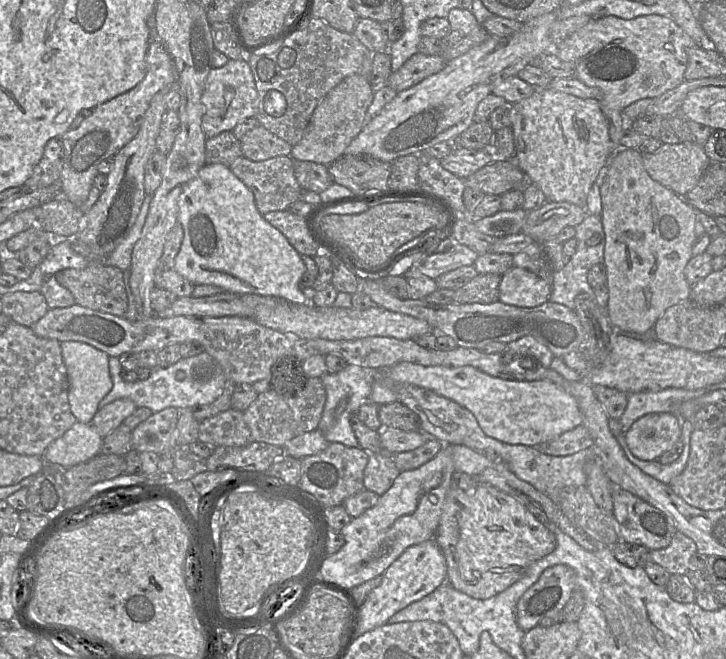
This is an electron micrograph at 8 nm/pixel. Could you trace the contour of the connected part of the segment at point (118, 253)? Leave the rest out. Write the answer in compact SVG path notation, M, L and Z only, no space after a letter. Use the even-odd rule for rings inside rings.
M146 194L139 215L129 234L117 248L105 258L105 264L117 267L122 271L130 269L133 248L141 236L151 200L152 195Z

